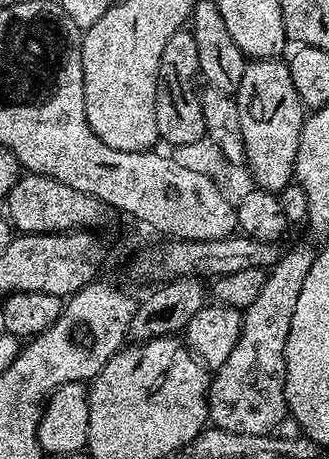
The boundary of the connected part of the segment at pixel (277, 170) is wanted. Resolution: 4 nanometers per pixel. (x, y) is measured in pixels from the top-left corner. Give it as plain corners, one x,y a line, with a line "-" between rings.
277,57
251,60
244,79
240,79
236,100
240,107
240,127
244,130
246,165
254,176
253,184
279,194
295,180
294,164
304,120
304,106
300,95
296,95
289,64

